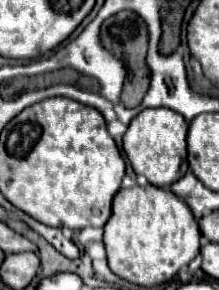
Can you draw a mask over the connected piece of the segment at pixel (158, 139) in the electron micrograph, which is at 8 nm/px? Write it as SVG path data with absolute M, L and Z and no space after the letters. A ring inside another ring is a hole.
M169 109L141 111L123 135L123 151L135 171L155 187L169 187L187 173L187 121Z

